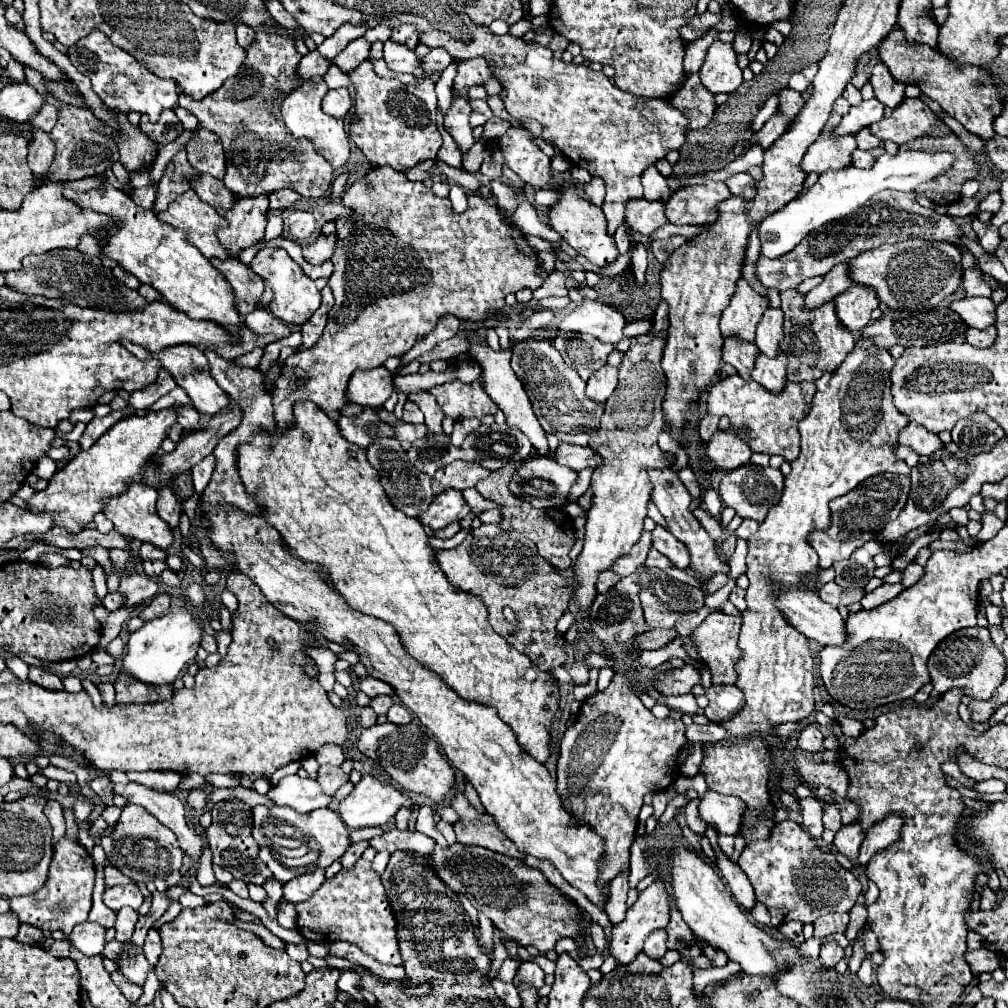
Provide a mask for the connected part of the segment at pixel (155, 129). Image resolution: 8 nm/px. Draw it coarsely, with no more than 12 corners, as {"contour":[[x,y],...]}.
{"contour":[[164,111],[154,125],[146,115],[140,129],[152,141],[166,145],[178,137],[180,123]]}

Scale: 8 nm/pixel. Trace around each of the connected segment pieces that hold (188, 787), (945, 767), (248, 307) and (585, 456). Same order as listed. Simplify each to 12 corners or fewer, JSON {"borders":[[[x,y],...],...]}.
{"borders":[[[184,775],[176,791],[208,789],[202,775]],[[947,761],[941,766],[943,772],[967,788],[976,781],[968,779],[957,763]],[[238,259],[212,265],[230,281],[234,307],[244,317],[264,293],[258,279]],[[560,443],[556,461],[574,471],[596,469],[602,457],[590,447]]]}

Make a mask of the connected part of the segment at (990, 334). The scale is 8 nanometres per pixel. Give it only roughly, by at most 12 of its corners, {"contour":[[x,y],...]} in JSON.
{"contour":[[996,327],[968,329],[966,343],[990,347],[996,339]]}

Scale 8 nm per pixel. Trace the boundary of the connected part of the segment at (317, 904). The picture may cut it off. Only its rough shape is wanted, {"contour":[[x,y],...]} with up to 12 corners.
{"contour":[[358,859],[296,905],[308,941],[402,965],[380,875]]}

